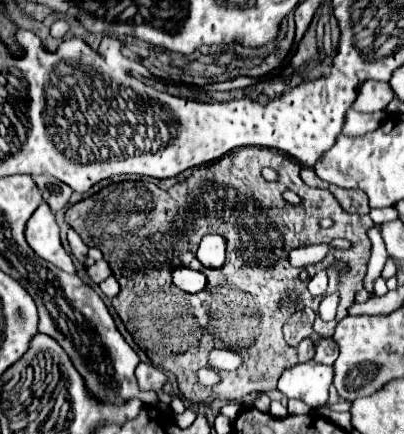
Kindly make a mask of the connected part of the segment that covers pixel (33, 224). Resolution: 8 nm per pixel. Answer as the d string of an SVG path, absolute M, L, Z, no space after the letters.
M41 203L37 211L31 215L25 227L25 239L29 247L45 261L57 265L67 273L75 273L73 261L69 253L63 249L59 239L59 225L55 223L55 215L47 203Z

